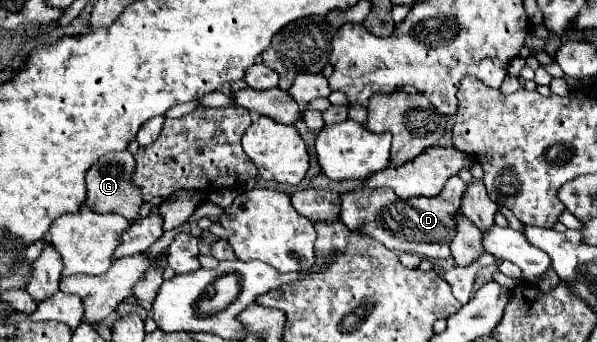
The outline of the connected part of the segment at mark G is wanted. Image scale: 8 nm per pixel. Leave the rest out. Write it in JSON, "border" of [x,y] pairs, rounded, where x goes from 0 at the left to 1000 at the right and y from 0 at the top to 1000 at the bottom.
{"border":[[[216,444],[176,450],[146,503],[146,591],[142,596],[156,620],[166,620],[166,626],[196,620],[223,649],[233,632],[236,602],[240,602],[240,573],[236,573],[233,544],[223,538],[223,509],[226,509],[226,462]]]}

